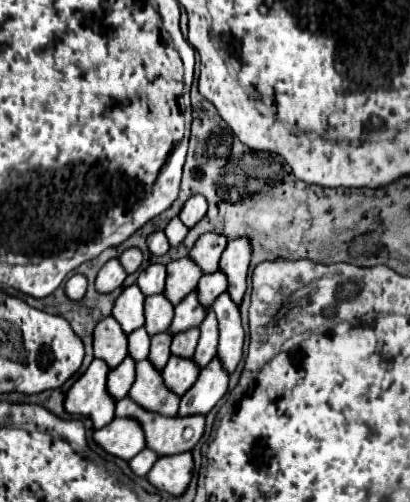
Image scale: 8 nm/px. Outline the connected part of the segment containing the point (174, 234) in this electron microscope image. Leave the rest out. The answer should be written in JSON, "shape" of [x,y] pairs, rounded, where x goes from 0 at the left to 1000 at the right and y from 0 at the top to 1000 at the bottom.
{"shape":[[[427,430],[427,434],[407,446],[407,454],[402,454],[402,466],[407,466],[407,474],[412,474],[412,486],[417,486],[417,490],[441,486],[446,474],[456,470],[456,458],[461,458],[461,454],[456,454],[451,446],[441,446],[437,430]]]}

